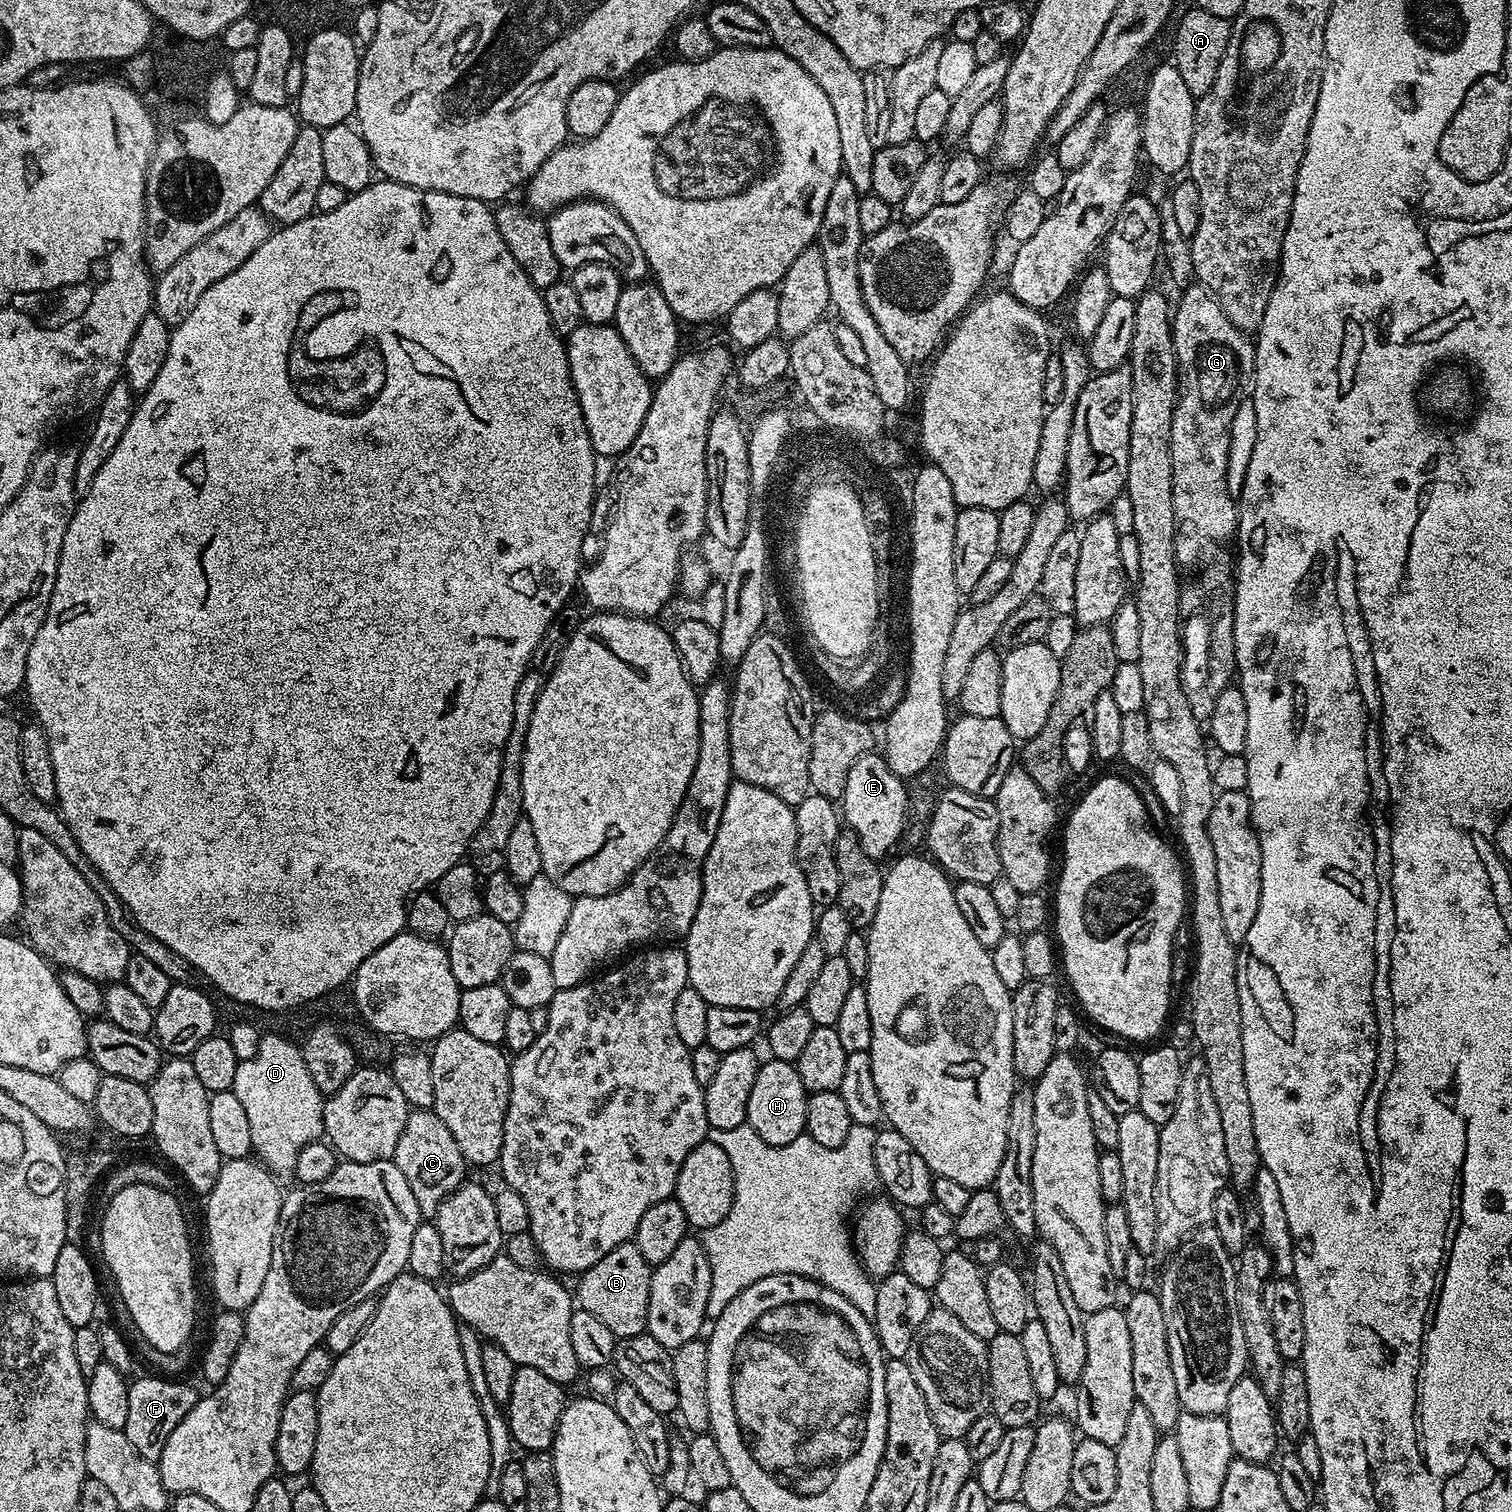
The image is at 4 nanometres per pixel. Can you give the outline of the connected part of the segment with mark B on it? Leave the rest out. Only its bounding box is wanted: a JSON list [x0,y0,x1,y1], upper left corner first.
[576,1242,653,1340]

